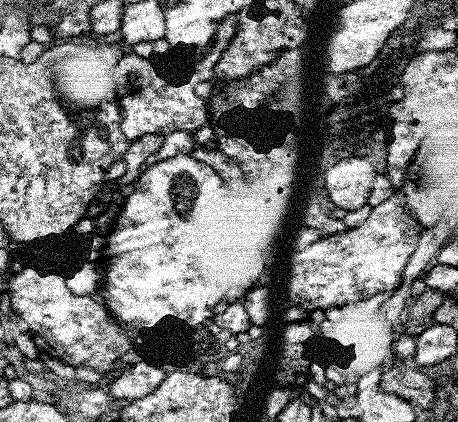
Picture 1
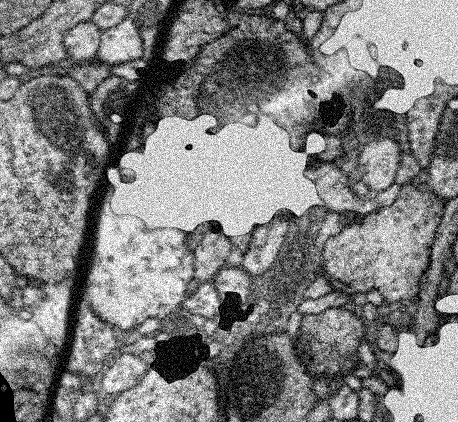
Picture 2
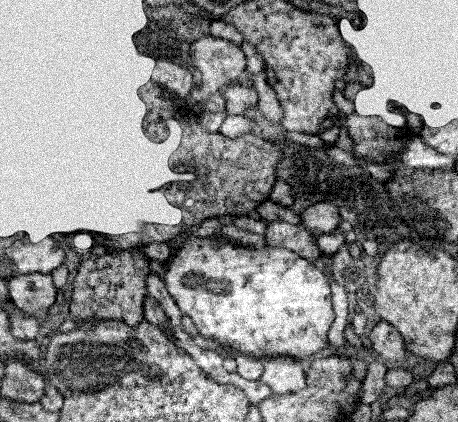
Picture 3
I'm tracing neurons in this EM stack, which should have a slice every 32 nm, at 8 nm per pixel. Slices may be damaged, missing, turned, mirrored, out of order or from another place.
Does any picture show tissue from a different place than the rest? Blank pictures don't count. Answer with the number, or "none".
none

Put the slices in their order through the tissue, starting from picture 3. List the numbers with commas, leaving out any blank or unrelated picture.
3, 1, 2

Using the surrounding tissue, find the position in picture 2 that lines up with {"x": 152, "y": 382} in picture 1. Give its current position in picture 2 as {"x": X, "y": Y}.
{"x": 136, "y": 375}

